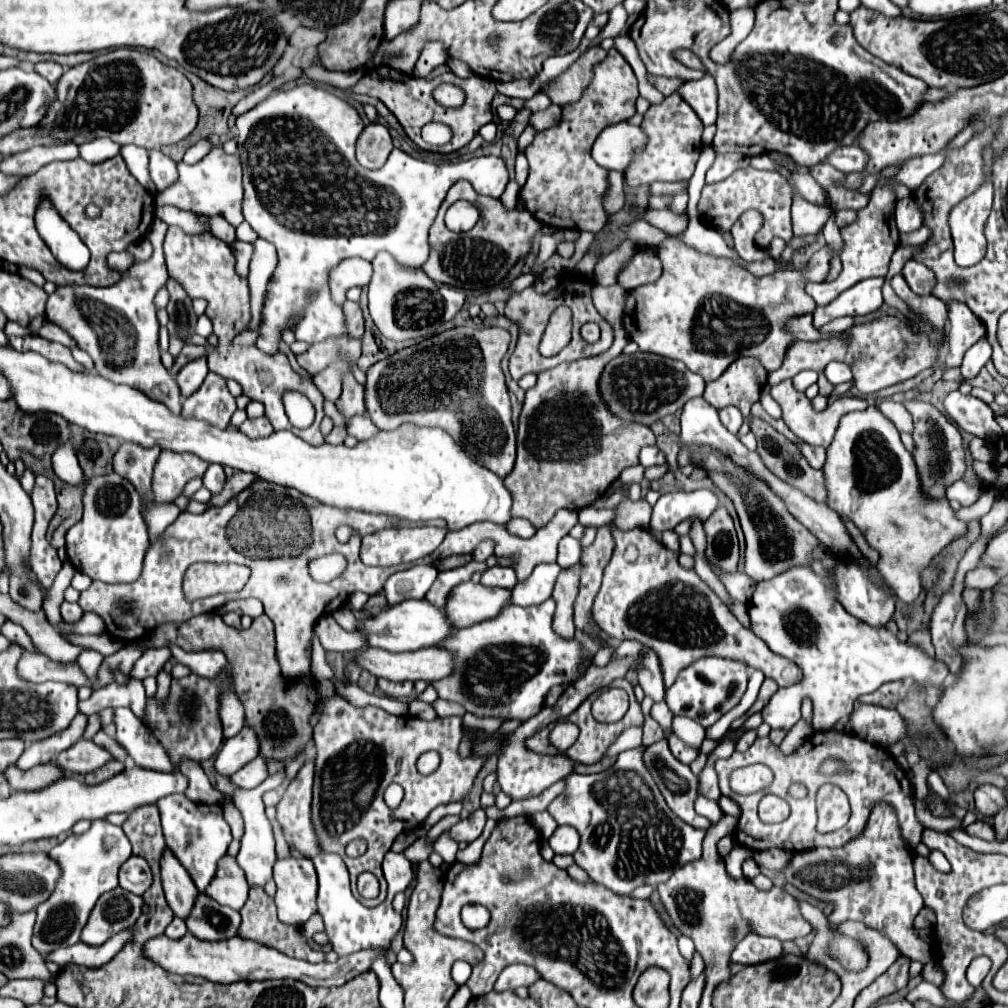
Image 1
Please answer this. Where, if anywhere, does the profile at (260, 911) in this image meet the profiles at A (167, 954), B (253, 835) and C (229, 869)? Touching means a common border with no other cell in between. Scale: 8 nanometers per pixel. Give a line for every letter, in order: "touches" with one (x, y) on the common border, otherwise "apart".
A: touches (279, 950)
B: touches (257, 884)
C: touches (246, 898)

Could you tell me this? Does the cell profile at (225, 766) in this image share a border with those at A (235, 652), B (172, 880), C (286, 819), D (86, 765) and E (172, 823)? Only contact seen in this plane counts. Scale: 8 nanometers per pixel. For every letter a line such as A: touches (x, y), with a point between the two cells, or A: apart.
A: touches (256, 735)
B: apart
C: apart
D: apart
E: apart

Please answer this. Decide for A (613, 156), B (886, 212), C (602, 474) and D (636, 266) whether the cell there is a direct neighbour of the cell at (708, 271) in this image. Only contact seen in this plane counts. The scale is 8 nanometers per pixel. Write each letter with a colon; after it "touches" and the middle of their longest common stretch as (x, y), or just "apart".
A: apart
B: touches (811, 295)
C: touches (622, 320)
D: touches (653, 281)

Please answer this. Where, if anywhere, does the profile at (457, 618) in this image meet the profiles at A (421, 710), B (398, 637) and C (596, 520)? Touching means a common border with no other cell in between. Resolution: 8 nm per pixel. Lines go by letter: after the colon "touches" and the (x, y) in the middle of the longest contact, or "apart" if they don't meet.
A: apart
B: touches (447, 618)
C: apart

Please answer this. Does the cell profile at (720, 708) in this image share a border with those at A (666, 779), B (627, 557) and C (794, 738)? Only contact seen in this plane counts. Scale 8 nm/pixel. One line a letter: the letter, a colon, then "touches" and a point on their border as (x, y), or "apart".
A: apart
B: touches (710, 656)
C: apart

